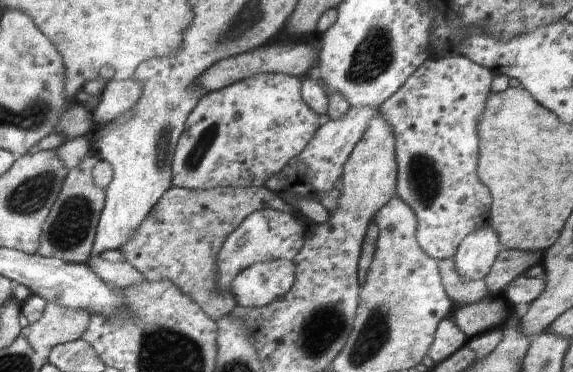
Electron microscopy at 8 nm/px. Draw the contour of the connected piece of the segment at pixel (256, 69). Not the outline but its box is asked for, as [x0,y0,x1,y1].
[196,42,319,92]

